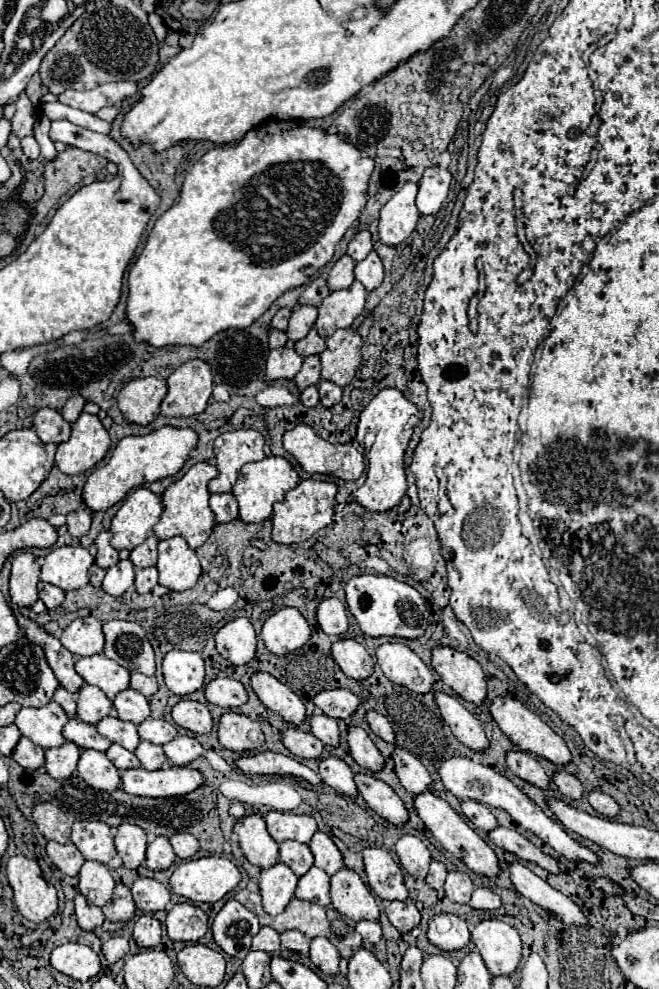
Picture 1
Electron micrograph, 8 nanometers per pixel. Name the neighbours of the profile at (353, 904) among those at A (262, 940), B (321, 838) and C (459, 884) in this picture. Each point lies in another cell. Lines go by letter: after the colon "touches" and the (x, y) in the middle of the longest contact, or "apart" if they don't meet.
A: apart
B: touches (336, 870)
C: apart

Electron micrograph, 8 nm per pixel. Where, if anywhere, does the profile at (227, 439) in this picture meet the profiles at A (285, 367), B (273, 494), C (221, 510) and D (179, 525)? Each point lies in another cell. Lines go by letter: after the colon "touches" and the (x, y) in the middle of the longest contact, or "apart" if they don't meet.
A: apart
B: touches (242, 467)
C: touches (220, 492)
D: touches (213, 477)

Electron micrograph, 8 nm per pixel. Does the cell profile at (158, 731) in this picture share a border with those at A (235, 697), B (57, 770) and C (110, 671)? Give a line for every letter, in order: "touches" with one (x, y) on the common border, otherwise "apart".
A: apart
B: apart
C: apart

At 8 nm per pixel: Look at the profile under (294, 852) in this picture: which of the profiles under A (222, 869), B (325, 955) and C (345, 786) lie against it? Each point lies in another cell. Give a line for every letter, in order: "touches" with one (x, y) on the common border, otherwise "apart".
A: apart
B: apart
C: apart

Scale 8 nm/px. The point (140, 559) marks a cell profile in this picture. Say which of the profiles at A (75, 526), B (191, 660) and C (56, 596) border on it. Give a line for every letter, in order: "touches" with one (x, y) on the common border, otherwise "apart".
A: apart
B: apart
C: apart

